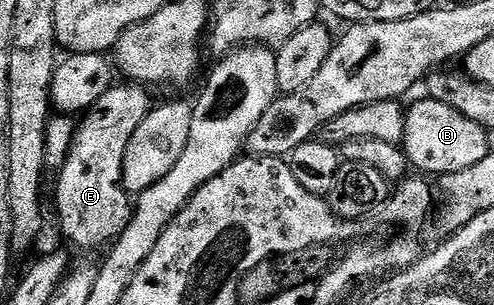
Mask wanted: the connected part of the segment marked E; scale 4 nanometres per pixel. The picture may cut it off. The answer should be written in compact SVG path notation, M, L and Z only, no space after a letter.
M123 81L104 93L78 120L67 160L58 168L55 211L64 237L83 251L114 244L131 220L133 203L123 187L125 149L129 149L133 133L151 112L153 100L147 91L146 86Z

